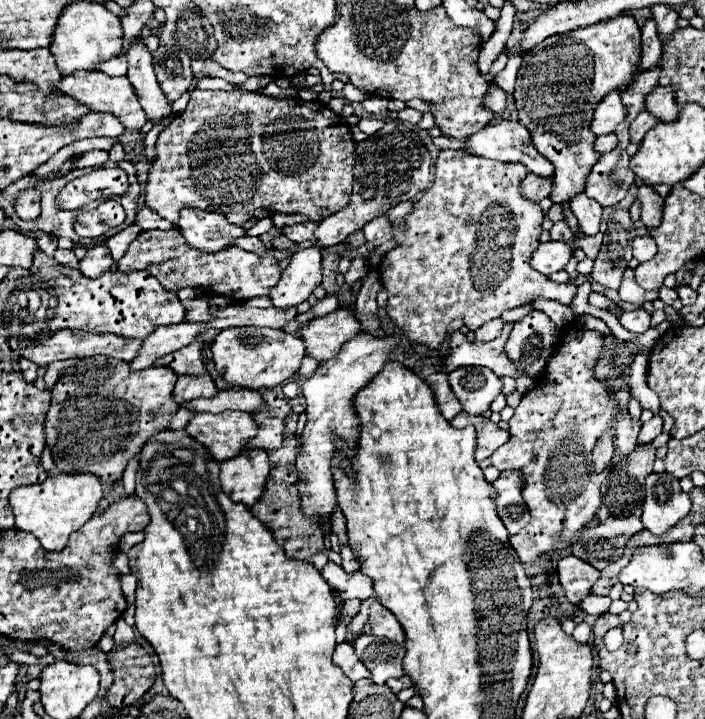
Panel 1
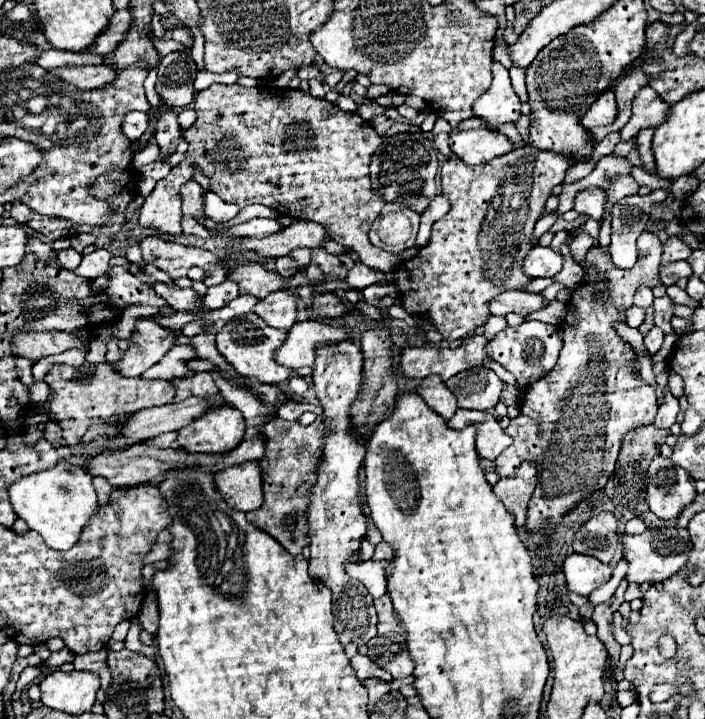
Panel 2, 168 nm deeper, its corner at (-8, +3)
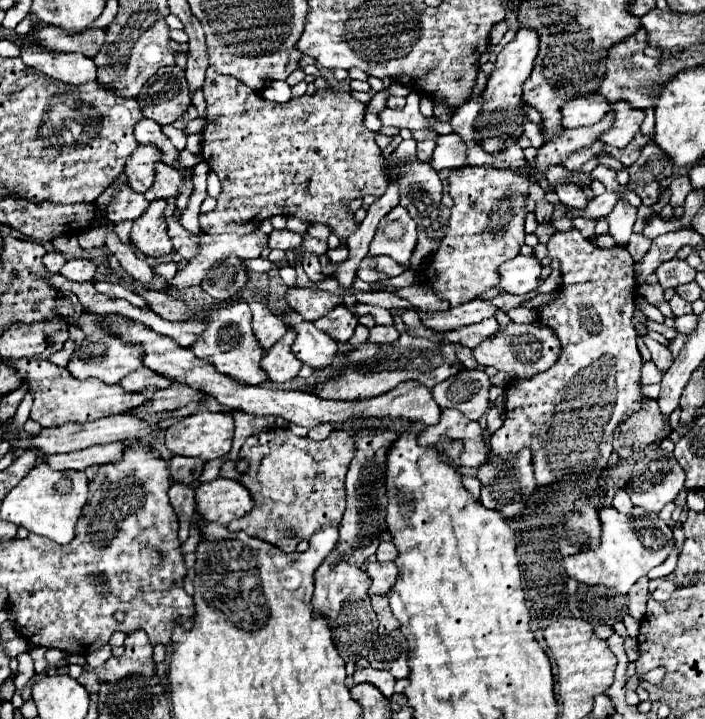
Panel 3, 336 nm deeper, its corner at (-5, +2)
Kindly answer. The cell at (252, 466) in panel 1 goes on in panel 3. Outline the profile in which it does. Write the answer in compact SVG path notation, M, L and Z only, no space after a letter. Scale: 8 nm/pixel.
M216 478L196 488L196 510L210 522L230 524L252 510L254 502L244 484L230 478Z

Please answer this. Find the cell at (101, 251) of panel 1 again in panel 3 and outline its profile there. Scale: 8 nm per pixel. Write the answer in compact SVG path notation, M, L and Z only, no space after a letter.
M68 260L66 266L60 270L60 274L68 280L74 280L74 282L86 282L86 280L92 280L94 274L98 272L98 266L90 260Z

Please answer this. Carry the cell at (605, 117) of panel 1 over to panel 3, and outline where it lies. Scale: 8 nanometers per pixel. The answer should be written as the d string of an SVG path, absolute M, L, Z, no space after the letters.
M586 96L586 98L574 98L574 102L568 102L562 110L562 126L564 128L580 128L580 126L592 126L610 110L610 102L602 96Z

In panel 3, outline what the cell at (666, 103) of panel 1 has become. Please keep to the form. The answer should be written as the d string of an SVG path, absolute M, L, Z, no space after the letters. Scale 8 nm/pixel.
M620 100L614 104L614 112L616 112L614 128L608 130L606 134L602 134L600 140L608 146L624 148L634 138L634 134L640 130L640 124L644 120L644 110L638 110L638 108L630 106L630 102Z

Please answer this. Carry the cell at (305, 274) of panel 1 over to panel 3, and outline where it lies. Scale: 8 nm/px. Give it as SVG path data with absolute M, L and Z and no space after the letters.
M250 302L250 310L254 316L252 326L254 334L258 334L258 342L262 344L264 350L274 346L288 330L288 326L282 322L282 316L270 312L270 308L262 302Z

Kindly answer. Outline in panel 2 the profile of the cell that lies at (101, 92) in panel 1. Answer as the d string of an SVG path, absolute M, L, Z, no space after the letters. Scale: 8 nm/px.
M81 65L81 67L57 67L53 69L57 77L67 83L73 83L79 89L99 89L115 79L115 71L107 65Z

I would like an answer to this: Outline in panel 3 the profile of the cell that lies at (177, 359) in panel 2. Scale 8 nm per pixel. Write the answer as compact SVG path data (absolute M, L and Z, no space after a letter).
M142 368L142 370L136 370L134 374L128 374L126 378L122 378L120 386L128 392L142 392L146 390L148 386L156 386L156 388L166 388L170 386L172 382L168 378L162 378L158 374L154 374L150 368Z

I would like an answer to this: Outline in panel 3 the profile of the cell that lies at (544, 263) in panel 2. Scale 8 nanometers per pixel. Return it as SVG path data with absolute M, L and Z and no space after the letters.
M518 256L512 258L510 262L506 262L506 266L502 266L502 284L498 284L498 288L502 288L504 292L510 294L528 294L532 290L536 290L542 282L542 264L536 256Z

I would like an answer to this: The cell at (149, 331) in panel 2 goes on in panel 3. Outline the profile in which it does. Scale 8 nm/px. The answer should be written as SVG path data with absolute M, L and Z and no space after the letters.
M110 334L86 342L68 362L68 370L74 378L84 380L94 376L106 384L118 384L124 376L142 366L142 346L124 344L118 336Z

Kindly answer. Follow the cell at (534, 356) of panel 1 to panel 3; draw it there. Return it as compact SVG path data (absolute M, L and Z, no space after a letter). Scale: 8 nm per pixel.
M542 322L510 324L510 326L502 328L498 334L482 340L472 350L472 354L480 366L492 366L500 372L506 372L510 376L510 380L524 380L524 378L532 378L556 364L556 360L560 358L560 340L554 334L554 330L550 330Z

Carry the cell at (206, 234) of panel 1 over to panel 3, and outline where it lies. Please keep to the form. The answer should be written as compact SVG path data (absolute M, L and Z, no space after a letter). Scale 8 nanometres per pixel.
M158 166L156 170L156 180L154 184L146 190L146 200L154 200L154 198L164 198L164 196L178 196L176 188L182 188L186 182L184 174L172 166Z

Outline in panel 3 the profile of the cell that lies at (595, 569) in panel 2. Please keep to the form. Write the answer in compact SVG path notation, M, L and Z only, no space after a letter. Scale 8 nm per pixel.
M602 506L600 520L600 548L564 558L564 568L568 576L578 580L580 584L604 584L618 594L628 594L628 590L638 578L646 576L654 566L660 566L674 550L672 528L658 514L646 514L644 510L636 508L630 516L626 516L616 512L612 506Z

